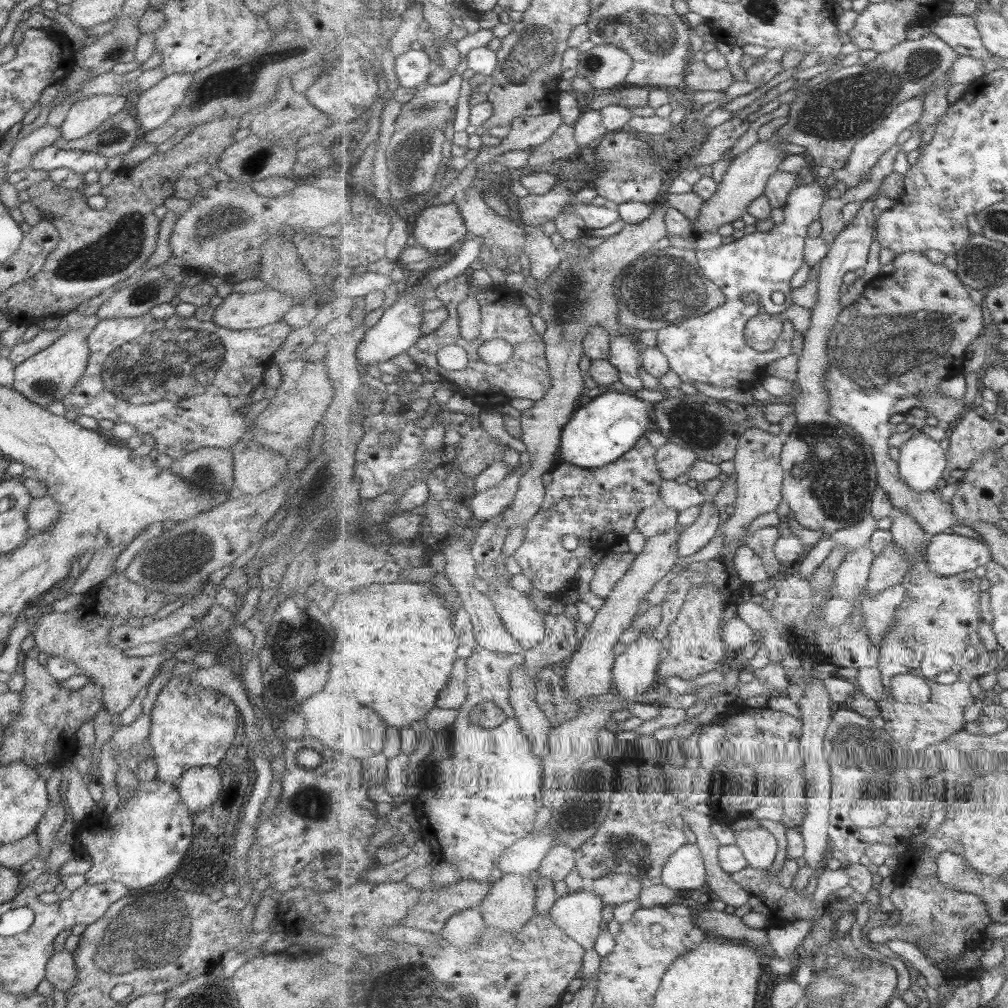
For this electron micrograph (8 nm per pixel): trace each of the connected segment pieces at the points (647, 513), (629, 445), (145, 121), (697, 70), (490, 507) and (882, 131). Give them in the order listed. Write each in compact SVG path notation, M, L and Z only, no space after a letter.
M665 504L646 508L638 516L636 527L648 539L663 534L677 526L680 512L674 508L667 507Z
M619 390L605 391L586 405L577 407L570 423L564 428L559 456L564 462L581 468L603 468L638 446L644 435L654 429L647 401Z
M175 73L160 79L145 91L136 92L131 103L136 108L141 133L161 126L179 108L194 73Z
M690 61L685 72L683 90L688 91L688 94L697 90L714 90L723 93L729 90L733 82L735 82L735 77L726 68L712 70L704 62Z
M522 470L512 472L499 486L475 492L464 500L464 504L471 509L472 516L480 521L500 516L515 501L521 477Z
M917 96L914 99L908 100L900 104L894 111L883 121L881 126L877 127L877 130L871 132L862 138L853 149L850 154L848 163L843 168L832 169L833 176L837 176L839 182L843 182L849 188L857 186L863 182L862 176L868 176L870 170L879 162L880 156L883 156L887 150L891 150L893 146L897 144L899 136L903 130L911 128L918 124L918 120L924 111L924 99Z

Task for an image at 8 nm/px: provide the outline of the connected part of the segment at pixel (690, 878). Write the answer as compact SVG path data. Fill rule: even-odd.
M687 843L667 861L663 867L662 882L677 890L697 890L707 884L708 874L702 850L697 843Z

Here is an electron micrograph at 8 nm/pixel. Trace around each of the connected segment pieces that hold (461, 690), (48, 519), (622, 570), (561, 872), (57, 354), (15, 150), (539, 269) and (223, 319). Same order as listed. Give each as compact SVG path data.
M459 658L454 664L454 671L451 673L449 684L439 694L437 707L459 711L467 701L468 666L466 660L467 658Z
M33 495L31 503L27 507L25 518L28 536L41 534L44 530L49 530L60 515L60 506L53 502L49 496L36 498Z
M608 552L596 563L596 573L592 580L592 592L606 601L616 589L618 582L629 572L636 554Z
M555 844L539 868L541 876L559 882L576 868L575 849L568 844Z
M66 327L61 337L57 338L49 347L37 352L27 360L23 360L21 364L15 365L11 387L27 400L44 409L54 399L60 400L62 396L65 396L71 387L78 383L83 369L87 366L87 358L89 358L87 340L80 337L78 331L78 329Z
M47 123L35 129L26 129L9 151L8 161L5 165L7 172L28 170L33 155L46 146L51 146L60 138L60 128L52 127Z
M527 227L525 235L527 236L525 252L533 261L533 267L529 273L538 283L547 281L553 276L553 271L561 265L564 256L553 246L549 236L540 230L540 227Z
M267 286L253 294L232 292L222 298L210 321L231 330L259 328L282 320L294 304L293 298Z

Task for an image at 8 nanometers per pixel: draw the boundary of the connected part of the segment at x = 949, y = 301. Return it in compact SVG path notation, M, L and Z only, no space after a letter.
M915 252L901 254L901 256L898 256L893 260L892 264L894 264L894 271L891 274L888 274L886 279L873 280L873 284L867 285L863 294L859 295L856 301L853 301L848 307L844 308L844 311L839 315L832 330L833 336L831 336L831 342L829 342L830 365L826 372L826 385L824 388L826 388L826 393L828 394L830 402L828 413L831 414L831 416L834 416L837 420L850 425L859 435L862 436L867 448L874 453L874 460L878 467L879 486L889 494L897 512L905 511L906 513L911 514L911 516L914 516L920 522L920 525L924 528L925 532L932 537L934 535L948 532L952 527L959 524L954 506L952 505L951 500L945 502L945 500L941 498L941 494L938 492L925 492L921 494L907 486L907 482L902 479L898 461L891 460L891 456L889 456L890 438L894 434L893 424L890 420L893 415L907 414L909 410L913 410L913 408L924 408L929 414L936 416L940 424L945 423L950 426L953 426L964 416L962 412L967 406L964 399L960 398L959 400L955 400L954 398L946 398L946 396L943 396L938 392L938 388L940 387L942 380L950 379L962 374L963 366L965 366L967 346L971 346L973 340L979 338L981 330L987 326L985 325L987 315L980 303L975 303L971 300L971 296L969 296L970 288L963 284L963 282L957 277L955 271L951 272L947 266L944 266L943 264L934 264L934 262L929 259L930 258L926 255Z

